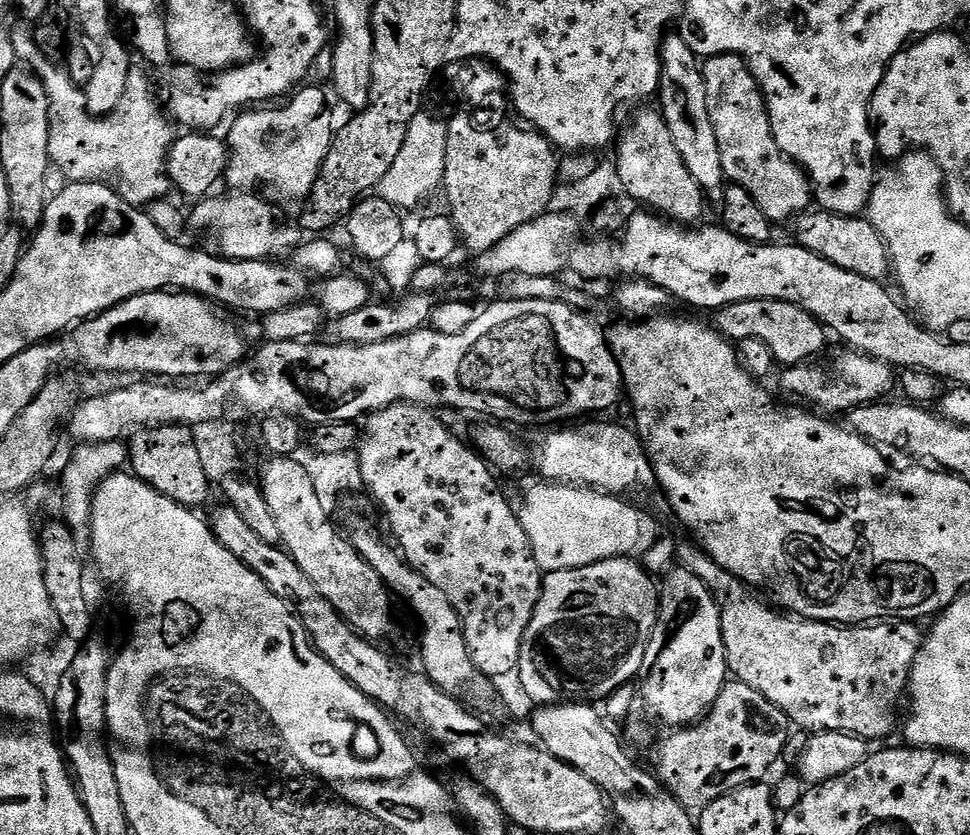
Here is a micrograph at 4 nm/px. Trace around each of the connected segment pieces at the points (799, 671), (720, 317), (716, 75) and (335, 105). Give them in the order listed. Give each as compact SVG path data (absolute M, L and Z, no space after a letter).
M686 540L686 542L680 544L678 542L675 545L675 549L675 563L677 567L688 570L688 572L692 572L692 574L700 578L706 584L707 588L709 588L711 594L713 594L715 602L721 610L722 642L725 646L728 669L739 683L746 686L754 686L754 690L758 690L758 694L770 698L770 702L774 702L774 706L778 706L778 710L785 712L789 721L795 727L797 724L798 727L805 728L808 734L815 734L817 732L845 732L851 736L861 736L866 742L873 742L872 740L880 740L883 736L890 735L895 728L897 731L896 703L899 702L900 695L903 697L908 691L908 679L912 677L912 667L926 639L925 633L923 631L920 633L921 625L919 623L911 620L893 620L891 622L873 622L863 626L849 626L846 624L827 624L821 620L804 620L801 616L791 615L779 607L773 606L757 589L751 588L749 584L743 584L739 578L730 574L724 567L720 567L717 563L714 563L700 545Z
M747 300L726 305L715 313L714 327L727 340L739 342L756 338L772 351L775 363L780 366L803 364L816 358L824 348L826 329L819 320L790 302L781 300Z
M741 56L707 57L702 71L706 82L706 102L710 102L710 122L714 122L718 150L722 150L725 177L749 192L773 225L780 226L783 220L795 221L801 212L813 207L812 183L804 169L781 150L778 142L774 142L768 107L754 74L750 74Z
M301 87L284 102L289 104L244 110L231 121L232 129L226 135L228 163L222 173L223 179L228 179L229 189L256 190L261 184L280 200L311 197L322 162L326 162L326 154L336 137L336 111L341 111L342 105L338 94L327 87L308 87Z

